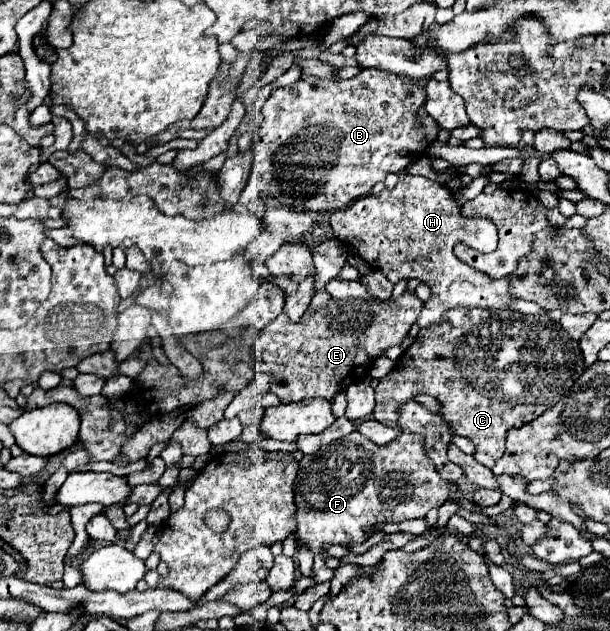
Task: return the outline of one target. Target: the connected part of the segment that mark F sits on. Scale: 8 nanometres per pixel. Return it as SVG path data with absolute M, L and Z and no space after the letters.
M353 431L343 439L325 445L313 455L303 455L299 461L299 471L295 477L295 539L297 547L305 545L315 557L323 557L325 565L339 565L339 557L331 557L325 545L347 545L367 541L369 531L379 523L399 523L415 517L425 517L429 509L441 507L449 499L451 483L441 479L433 467L433 461L425 457L423 439L415 433L403 431L393 443L379 447L373 441L365 439L361 433Z

